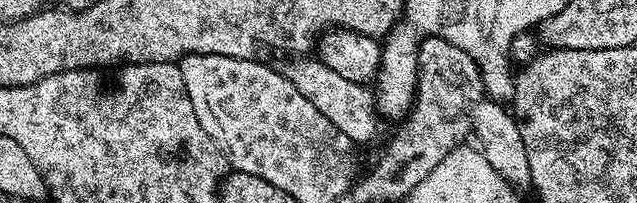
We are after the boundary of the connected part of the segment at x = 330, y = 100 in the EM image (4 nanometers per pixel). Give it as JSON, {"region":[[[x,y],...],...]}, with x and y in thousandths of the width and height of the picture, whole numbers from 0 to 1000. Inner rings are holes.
{"region":[[[458,281],[451,305],[443,330],[443,360],[462,419],[462,438],[468,438],[468,458],[474,458],[474,478],[480,478],[480,498],[487,498],[487,517],[505,557],[505,576],[531,616],[531,635],[543,655],[553,704],[570,714],[595,655],[598,591],[590,542],[590,473],[573,414],[543,399],[543,379],[524,360],[518,320],[504,310],[496,281]]]}

